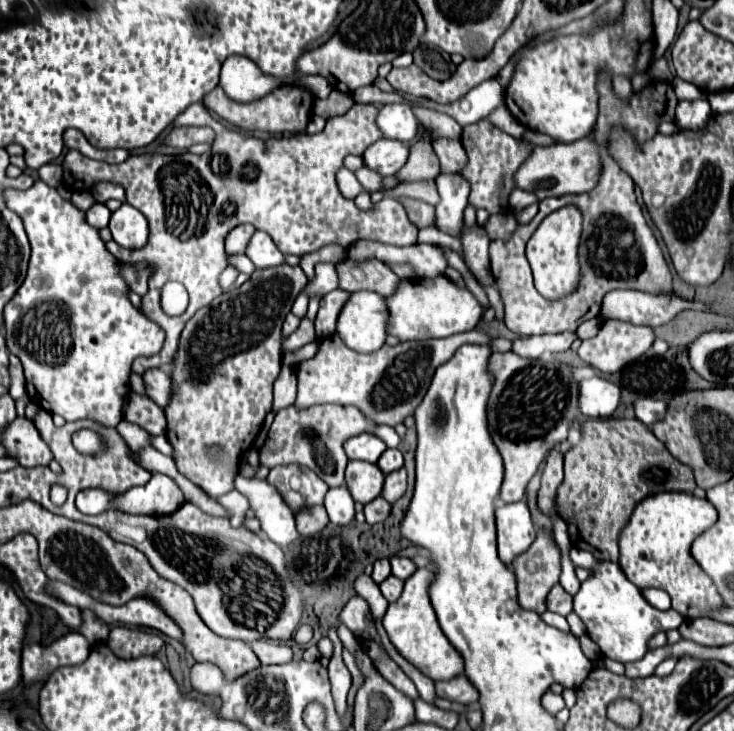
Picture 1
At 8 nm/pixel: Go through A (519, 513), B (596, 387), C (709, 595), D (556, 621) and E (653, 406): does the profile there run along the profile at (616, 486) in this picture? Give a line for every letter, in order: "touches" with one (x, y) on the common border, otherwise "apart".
A: apart
B: touches (598, 418)
C: touches (635, 507)
D: apart
E: touches (641, 421)

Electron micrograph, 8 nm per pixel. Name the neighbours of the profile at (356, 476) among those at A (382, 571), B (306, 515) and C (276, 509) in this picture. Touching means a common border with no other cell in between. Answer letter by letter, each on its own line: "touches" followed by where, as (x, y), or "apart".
A: apart
B: apart
C: apart

